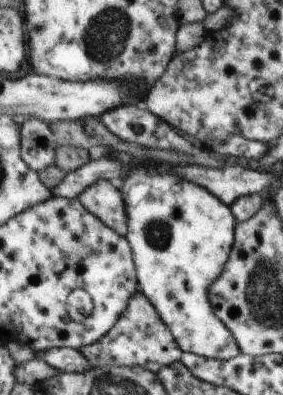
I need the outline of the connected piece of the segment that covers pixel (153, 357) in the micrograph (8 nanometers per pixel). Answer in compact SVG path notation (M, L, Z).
M138 288L132 294L132 300L128 300L128 312L120 316L120 324L116 324L116 328L112 328L112 332L107 334L104 340L96 340L96 343L79 350L92 368L138 366L155 374L160 368L179 361L182 355L172 333L168 332L168 328L156 314L156 309L152 308L152 304L144 298L144 294L140 294Z

